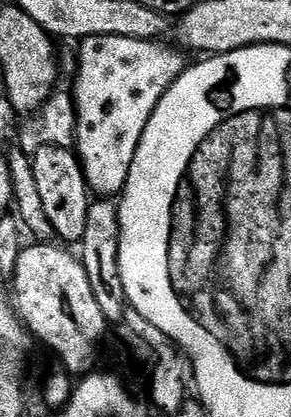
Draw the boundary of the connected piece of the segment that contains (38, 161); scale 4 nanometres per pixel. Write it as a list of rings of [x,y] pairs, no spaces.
[[[43,145],[34,150],[31,163],[33,176],[37,181],[38,194],[41,195],[41,204],[46,218],[52,224],[55,237],[60,242],[82,242],[85,235],[85,219],[89,215],[92,198],[89,196],[86,177],[78,156],[65,147]]]

